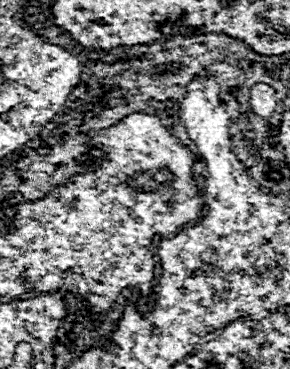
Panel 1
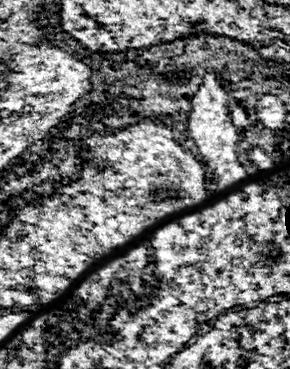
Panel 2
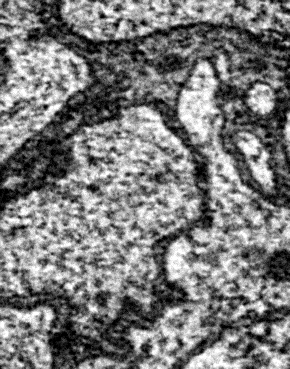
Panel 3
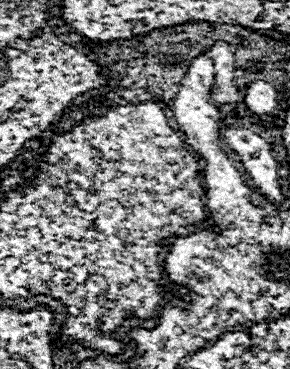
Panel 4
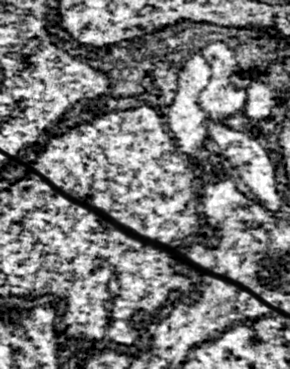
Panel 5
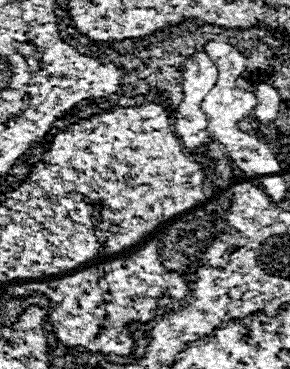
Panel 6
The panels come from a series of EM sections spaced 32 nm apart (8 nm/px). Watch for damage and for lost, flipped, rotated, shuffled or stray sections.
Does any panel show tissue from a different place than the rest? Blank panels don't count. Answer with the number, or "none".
none

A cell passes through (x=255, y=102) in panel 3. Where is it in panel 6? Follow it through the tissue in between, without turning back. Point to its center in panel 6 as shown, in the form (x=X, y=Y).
(x=268, y=101)

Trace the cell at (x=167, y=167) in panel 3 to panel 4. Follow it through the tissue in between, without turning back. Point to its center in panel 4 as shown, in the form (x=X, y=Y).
(x=88, y=232)

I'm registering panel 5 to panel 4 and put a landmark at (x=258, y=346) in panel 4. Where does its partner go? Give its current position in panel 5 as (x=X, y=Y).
(x=262, y=340)

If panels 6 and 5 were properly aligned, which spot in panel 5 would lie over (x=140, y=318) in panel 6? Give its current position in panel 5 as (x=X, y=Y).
(x=150, y=313)

